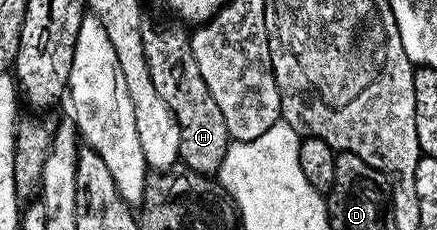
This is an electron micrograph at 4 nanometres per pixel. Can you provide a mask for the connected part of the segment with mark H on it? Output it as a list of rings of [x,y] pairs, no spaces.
[[[172,22],[165,23],[162,27],[142,26],[143,53],[147,53],[147,69],[151,69],[151,81],[155,81],[155,90],[158,91],[159,97],[167,101],[167,109],[171,109],[173,116],[177,118],[180,162],[188,170],[213,177],[220,172],[223,157],[227,157],[227,149],[231,142],[227,121],[223,121],[223,109],[215,105],[215,97],[211,97],[211,89],[207,89],[207,81],[203,81],[199,65],[195,65],[195,53],[189,44],[190,32],[180,22]]]

